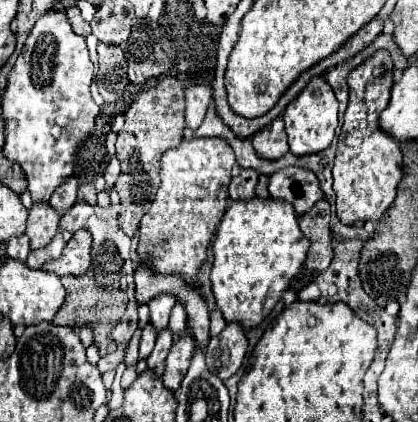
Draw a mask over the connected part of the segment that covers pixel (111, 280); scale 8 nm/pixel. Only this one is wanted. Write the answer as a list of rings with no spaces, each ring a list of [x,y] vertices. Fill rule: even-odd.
[[[112,243],[92,249],[92,265],[82,277],[62,277],[62,285],[66,289],[66,299],[64,299],[64,305],[58,309],[58,313],[52,319],[54,325],[90,327],[94,331],[94,345],[98,347],[102,357],[116,351],[116,343],[112,341],[110,331],[120,321],[120,317],[128,305],[128,295],[126,295],[126,291],[120,289],[122,265],[124,265],[124,261]]]

